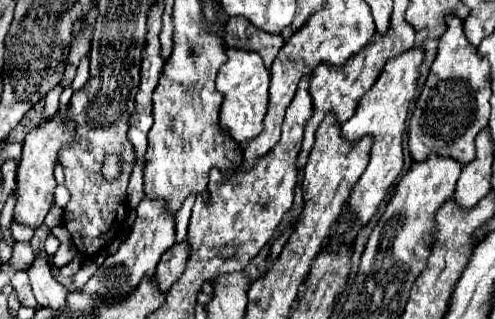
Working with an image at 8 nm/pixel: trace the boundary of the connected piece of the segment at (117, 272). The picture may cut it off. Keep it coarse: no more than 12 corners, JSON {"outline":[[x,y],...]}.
{"outline":[[160,199],[136,207],[136,223],[82,291],[122,297],[154,275],[174,245],[174,217]]}

